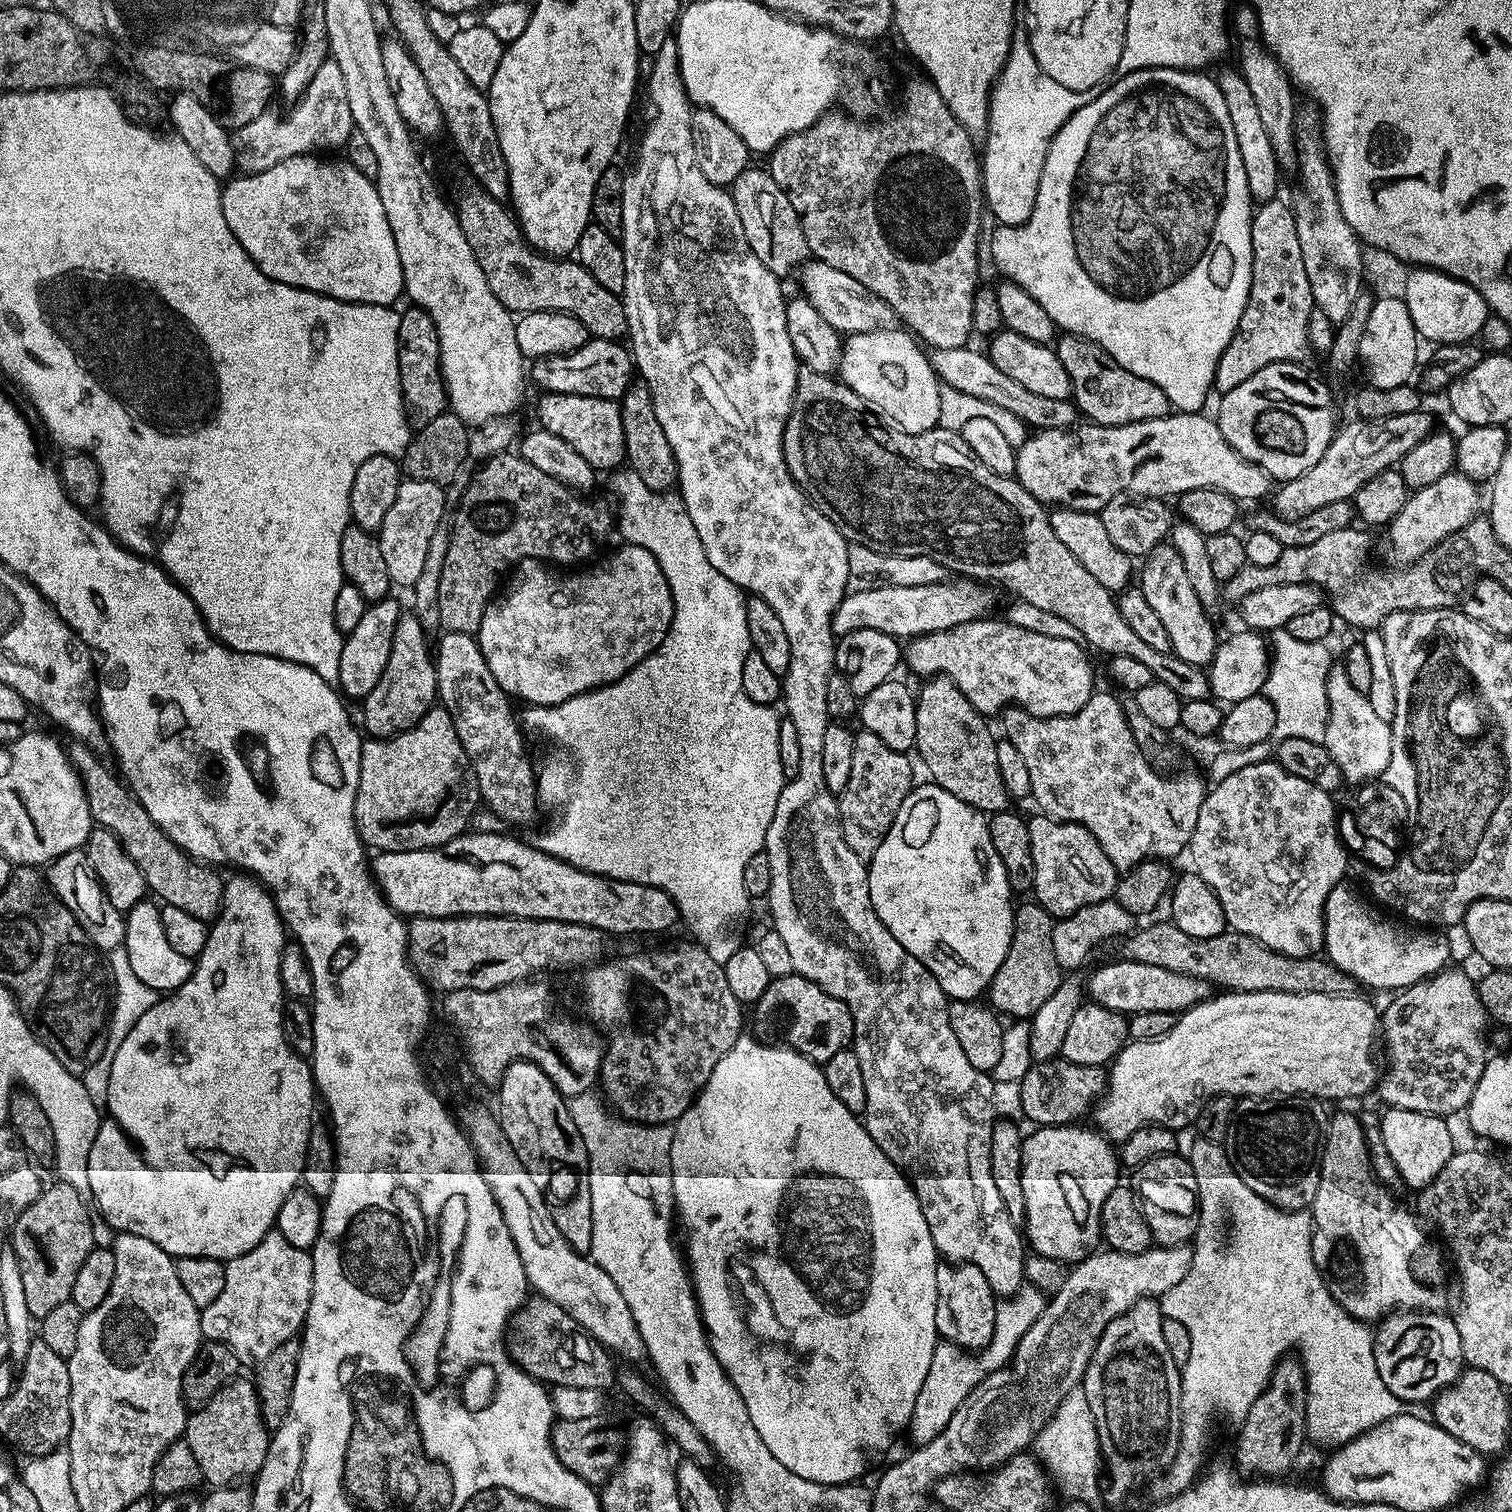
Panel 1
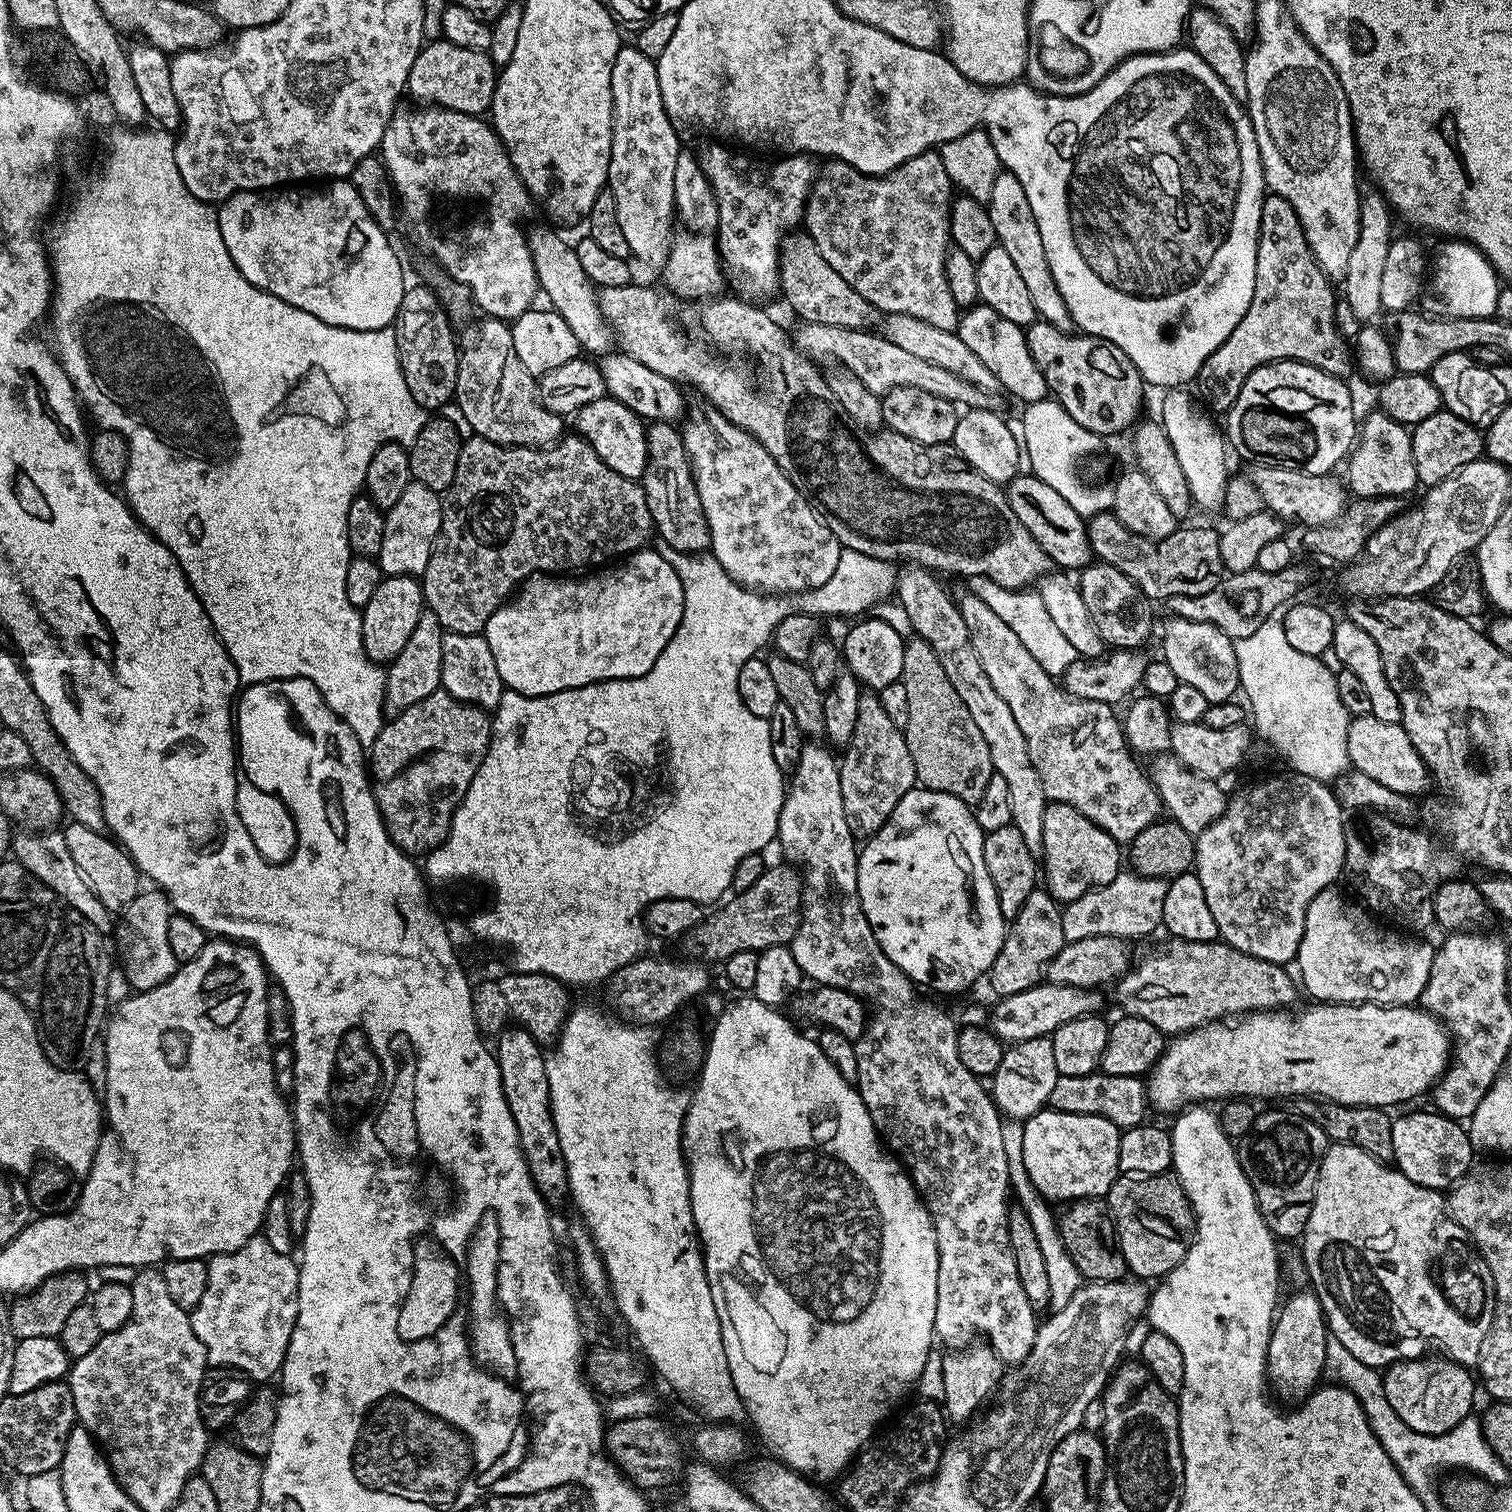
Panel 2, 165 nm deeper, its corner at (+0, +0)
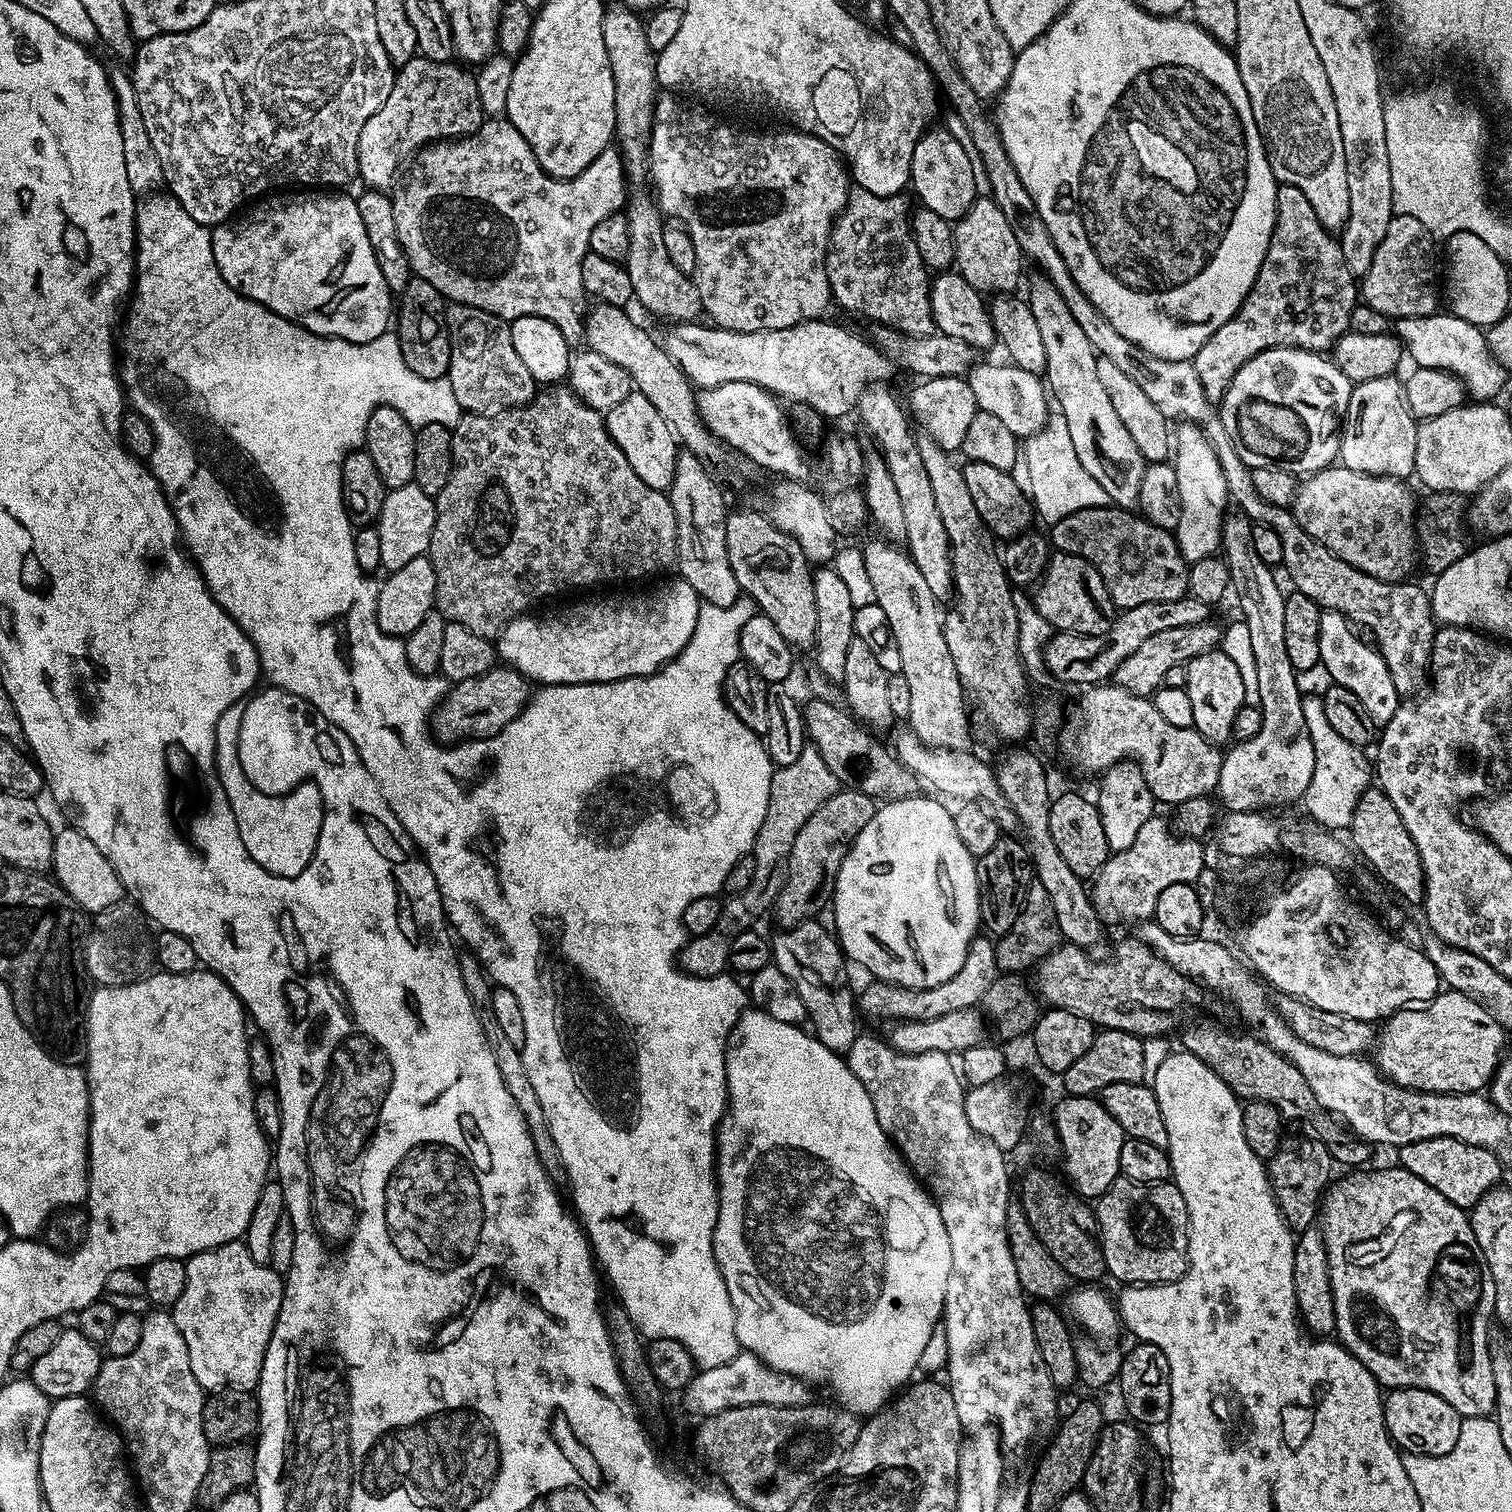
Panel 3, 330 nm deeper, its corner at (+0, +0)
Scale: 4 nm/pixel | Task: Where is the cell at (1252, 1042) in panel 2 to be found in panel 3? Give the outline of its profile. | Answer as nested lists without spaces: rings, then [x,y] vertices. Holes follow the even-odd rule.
[[[1444,990],[1423,1006],[1402,1008],[1387,1017],[1382,1027],[1374,1048],[1376,1067],[1398,1086],[1419,1092],[1487,1089],[1506,1052],[1504,1027],[1477,1000],[1461,992]]]

